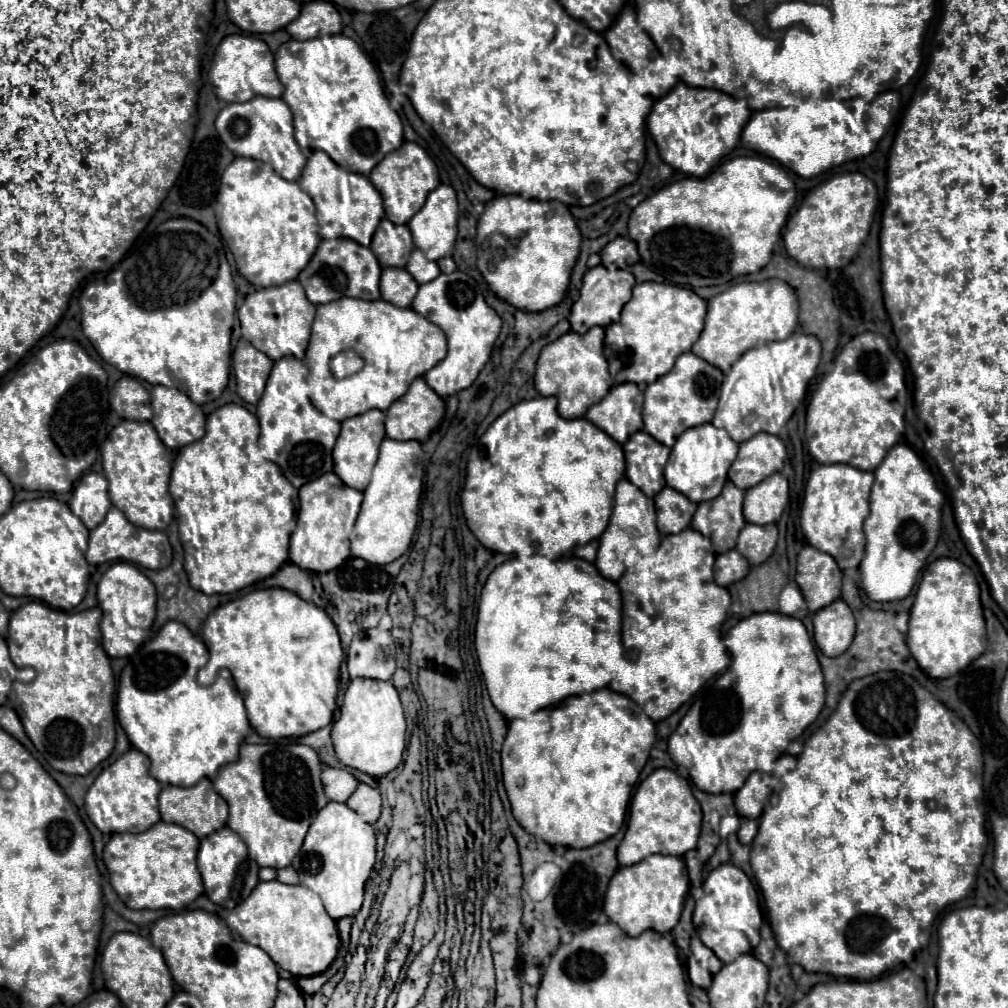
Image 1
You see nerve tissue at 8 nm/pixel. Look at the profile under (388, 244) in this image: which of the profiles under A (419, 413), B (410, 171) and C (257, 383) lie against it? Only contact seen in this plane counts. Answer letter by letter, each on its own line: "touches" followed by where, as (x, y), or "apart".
A: apart
B: touches (393, 222)
C: apart

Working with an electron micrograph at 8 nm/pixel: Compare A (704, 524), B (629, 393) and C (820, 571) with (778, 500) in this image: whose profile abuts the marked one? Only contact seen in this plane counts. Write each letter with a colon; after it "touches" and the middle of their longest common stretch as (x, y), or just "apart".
A: touches (743, 508)
B: apart
C: apart

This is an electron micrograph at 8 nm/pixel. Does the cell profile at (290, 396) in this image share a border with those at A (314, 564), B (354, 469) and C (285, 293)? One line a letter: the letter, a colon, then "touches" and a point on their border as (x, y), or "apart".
A: touches (315, 479)
B: touches (333, 448)
C: touches (289, 355)

